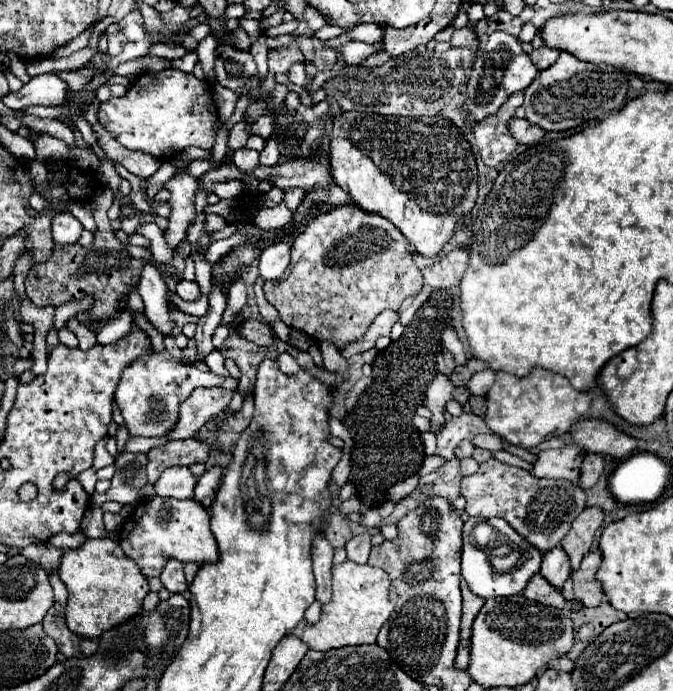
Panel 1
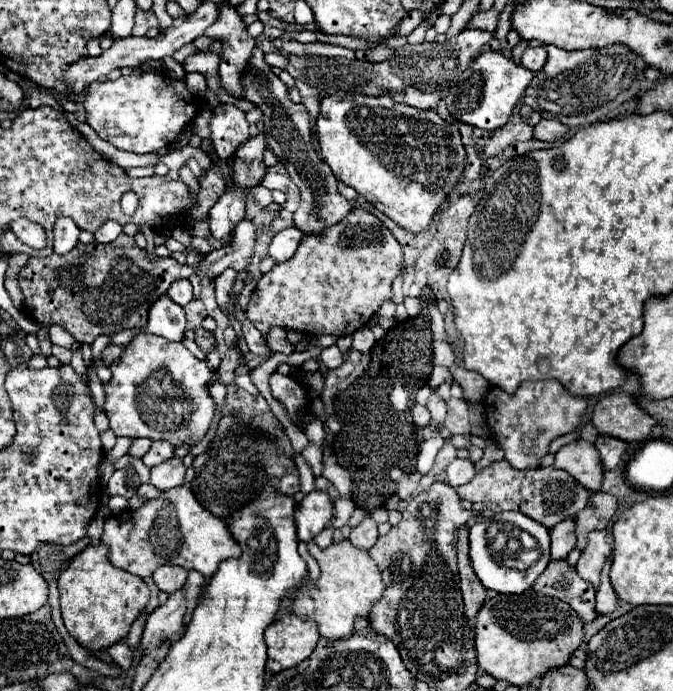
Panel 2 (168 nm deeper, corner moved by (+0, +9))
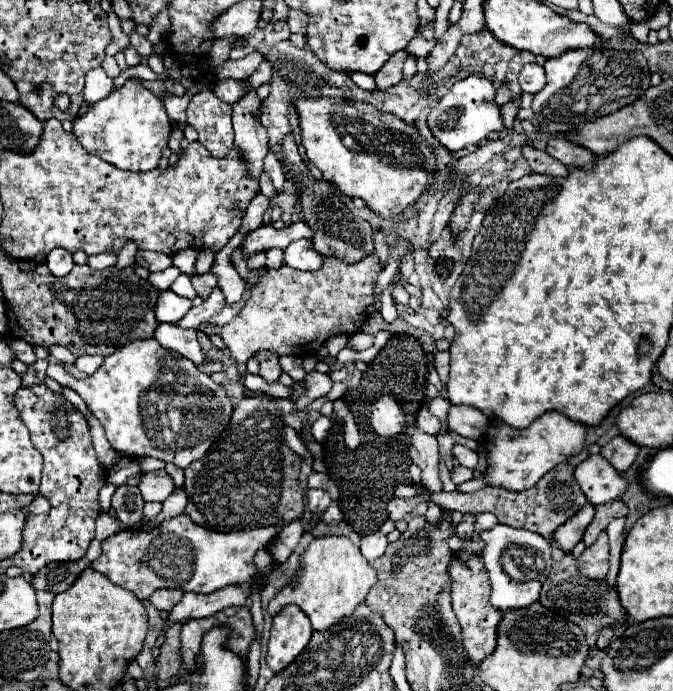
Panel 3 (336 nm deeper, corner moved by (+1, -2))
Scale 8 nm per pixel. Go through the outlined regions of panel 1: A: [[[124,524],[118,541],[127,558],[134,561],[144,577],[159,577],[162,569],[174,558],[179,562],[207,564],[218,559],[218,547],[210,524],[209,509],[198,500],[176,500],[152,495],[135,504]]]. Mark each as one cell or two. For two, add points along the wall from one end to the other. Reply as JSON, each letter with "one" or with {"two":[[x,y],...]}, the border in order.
{"A":"one"}

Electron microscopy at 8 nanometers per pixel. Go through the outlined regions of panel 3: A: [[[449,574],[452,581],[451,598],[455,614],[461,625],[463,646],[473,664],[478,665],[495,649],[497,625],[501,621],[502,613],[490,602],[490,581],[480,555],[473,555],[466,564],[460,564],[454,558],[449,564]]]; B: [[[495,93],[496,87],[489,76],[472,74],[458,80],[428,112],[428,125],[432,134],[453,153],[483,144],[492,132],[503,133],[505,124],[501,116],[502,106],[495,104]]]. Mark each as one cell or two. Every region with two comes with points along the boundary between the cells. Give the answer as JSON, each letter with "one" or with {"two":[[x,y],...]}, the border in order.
{"A":"one","B":"one"}

